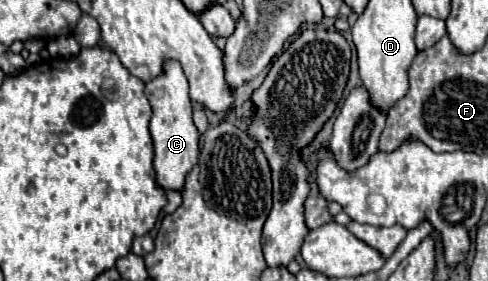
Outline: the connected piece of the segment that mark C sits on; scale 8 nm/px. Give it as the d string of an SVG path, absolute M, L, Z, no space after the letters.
M164 60L160 76L146 82L146 98L152 104L154 116L150 120L150 132L154 138L154 170L156 180L164 190L182 190L186 174L198 160L198 130L192 122L192 102L188 96L188 80L178 60Z

